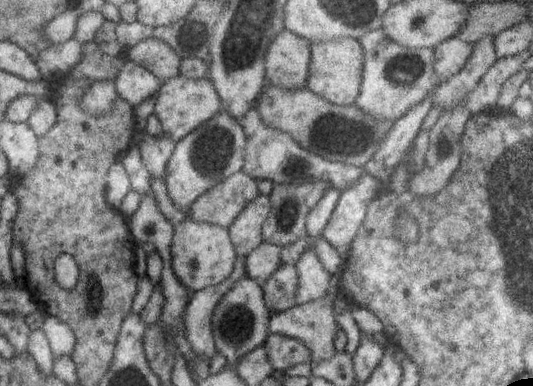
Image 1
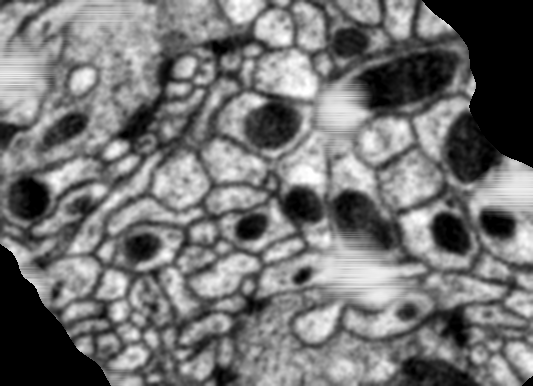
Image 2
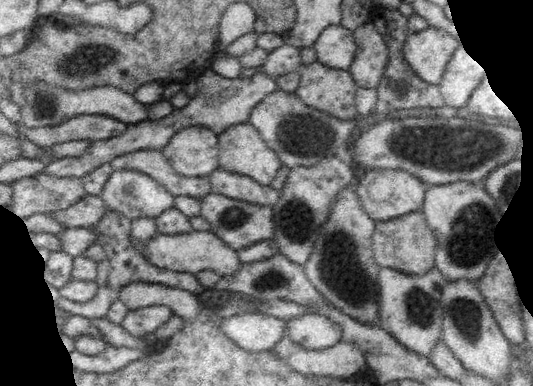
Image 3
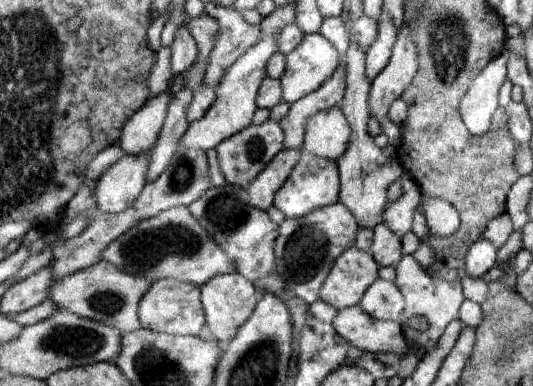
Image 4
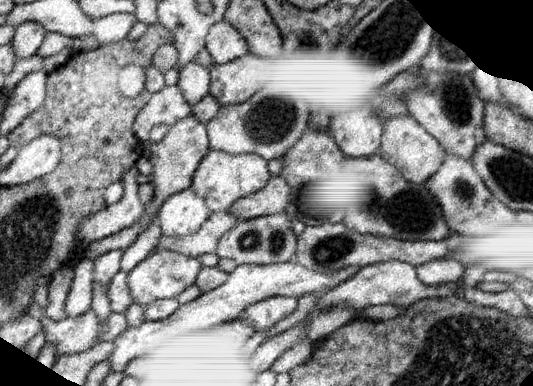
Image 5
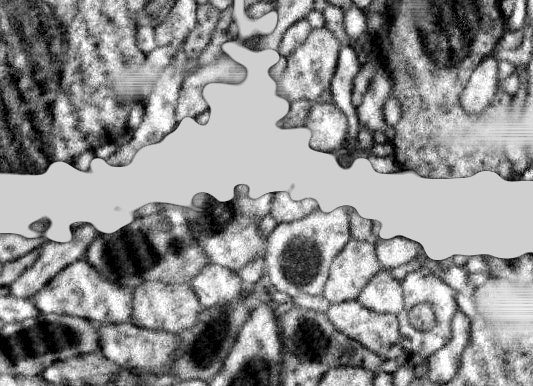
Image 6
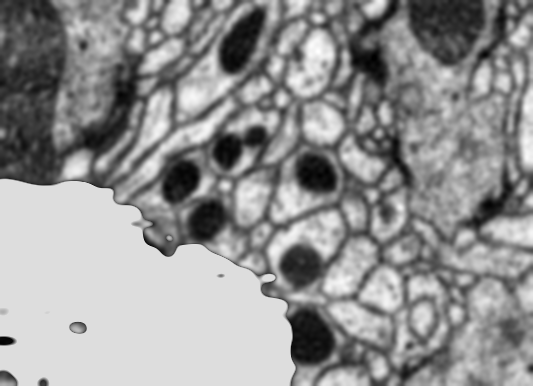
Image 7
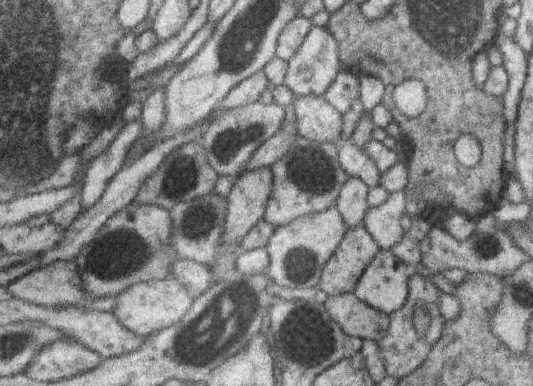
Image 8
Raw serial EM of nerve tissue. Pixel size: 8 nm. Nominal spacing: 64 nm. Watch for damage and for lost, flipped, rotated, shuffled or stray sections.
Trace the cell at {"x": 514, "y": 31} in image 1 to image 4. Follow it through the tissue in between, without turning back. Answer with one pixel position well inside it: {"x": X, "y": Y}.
{"x": 29, "y": 294}

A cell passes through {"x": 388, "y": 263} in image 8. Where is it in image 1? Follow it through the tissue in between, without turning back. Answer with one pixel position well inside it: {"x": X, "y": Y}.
{"x": 133, "y": 84}

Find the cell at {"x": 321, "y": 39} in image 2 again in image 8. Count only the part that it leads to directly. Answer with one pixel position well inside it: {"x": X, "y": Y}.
{"x": 358, "y": 320}

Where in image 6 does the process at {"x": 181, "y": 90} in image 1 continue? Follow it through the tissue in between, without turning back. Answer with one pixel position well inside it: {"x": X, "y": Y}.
{"x": 359, "y": 264}

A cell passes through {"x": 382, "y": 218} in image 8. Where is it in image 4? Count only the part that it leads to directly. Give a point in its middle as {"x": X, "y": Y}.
{"x": 400, "y": 217}

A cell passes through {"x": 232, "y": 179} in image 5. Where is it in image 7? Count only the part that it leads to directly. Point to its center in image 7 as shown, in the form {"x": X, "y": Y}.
{"x": 311, "y": 180}

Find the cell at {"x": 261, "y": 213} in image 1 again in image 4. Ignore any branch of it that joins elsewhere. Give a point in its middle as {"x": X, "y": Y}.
{"x": 263, "y": 193}

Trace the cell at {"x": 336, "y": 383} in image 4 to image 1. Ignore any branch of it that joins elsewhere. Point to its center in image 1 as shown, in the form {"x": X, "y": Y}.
{"x": 158, "y": 1}

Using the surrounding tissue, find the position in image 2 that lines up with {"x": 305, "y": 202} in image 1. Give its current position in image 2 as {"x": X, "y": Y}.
{"x": 282, "y": 230}

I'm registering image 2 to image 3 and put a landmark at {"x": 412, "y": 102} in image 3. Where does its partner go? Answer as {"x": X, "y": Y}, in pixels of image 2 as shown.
{"x": 363, "y": 52}

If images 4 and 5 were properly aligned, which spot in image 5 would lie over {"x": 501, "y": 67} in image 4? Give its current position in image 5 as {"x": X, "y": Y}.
{"x": 1, "y": 174}

